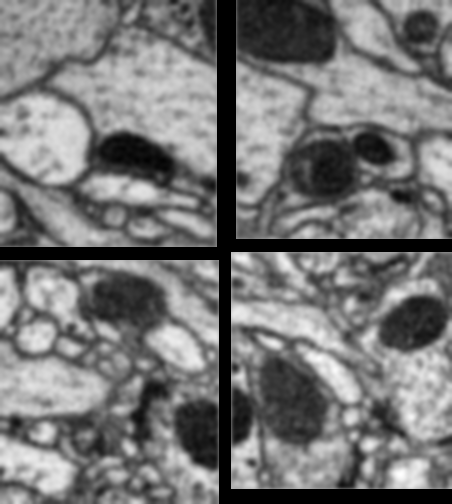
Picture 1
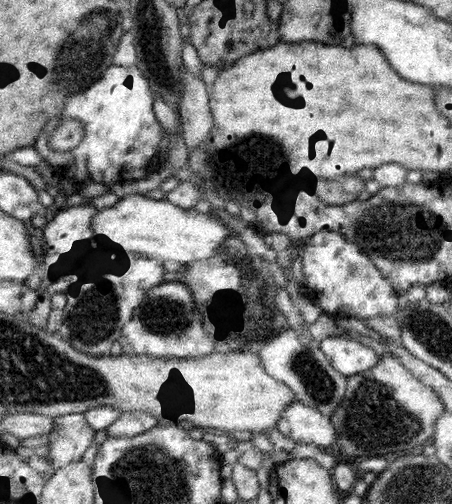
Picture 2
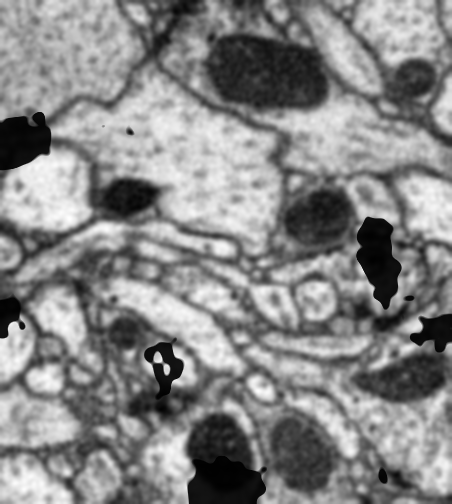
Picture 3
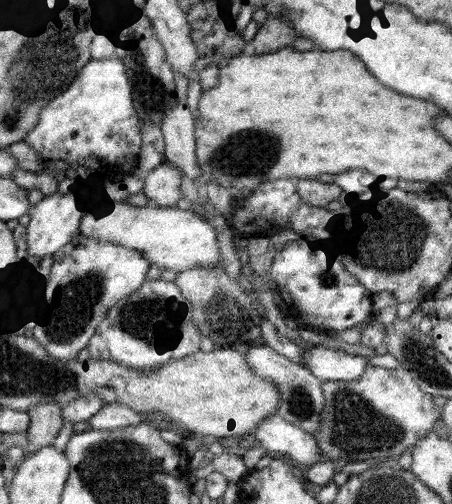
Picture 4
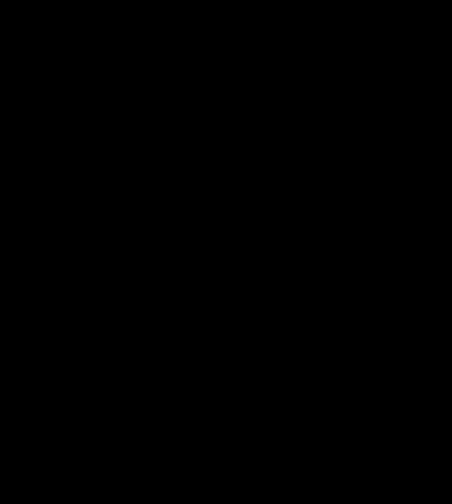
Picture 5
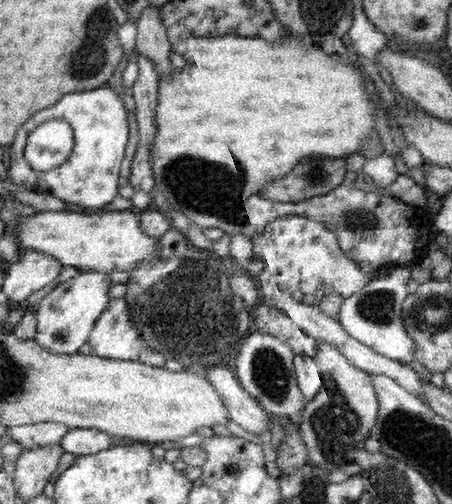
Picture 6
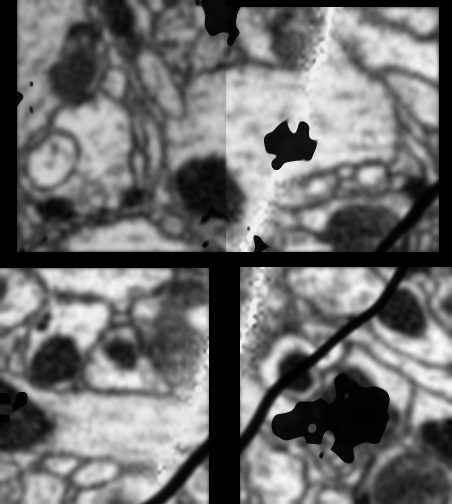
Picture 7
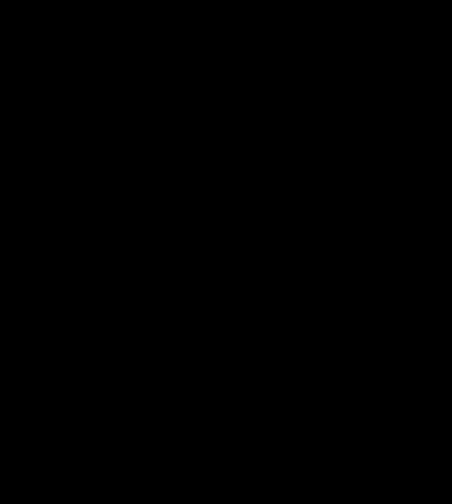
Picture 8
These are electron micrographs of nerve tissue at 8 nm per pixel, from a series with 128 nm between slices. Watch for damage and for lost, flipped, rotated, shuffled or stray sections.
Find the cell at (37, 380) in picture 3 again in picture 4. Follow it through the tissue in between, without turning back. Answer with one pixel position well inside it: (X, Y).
(87, 277)

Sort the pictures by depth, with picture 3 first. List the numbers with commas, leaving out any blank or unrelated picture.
3, 1, 6, 7, 2, 4

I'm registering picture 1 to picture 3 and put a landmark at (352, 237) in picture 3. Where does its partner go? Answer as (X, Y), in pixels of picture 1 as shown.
(352, 187)

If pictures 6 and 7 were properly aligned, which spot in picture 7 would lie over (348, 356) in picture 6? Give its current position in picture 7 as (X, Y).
(368, 355)

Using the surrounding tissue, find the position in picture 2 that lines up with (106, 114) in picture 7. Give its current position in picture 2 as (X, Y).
(124, 93)

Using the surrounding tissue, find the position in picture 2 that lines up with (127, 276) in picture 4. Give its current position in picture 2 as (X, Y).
(154, 277)

